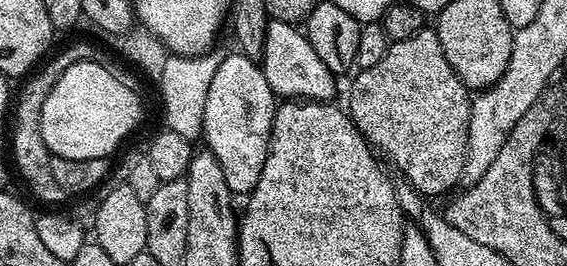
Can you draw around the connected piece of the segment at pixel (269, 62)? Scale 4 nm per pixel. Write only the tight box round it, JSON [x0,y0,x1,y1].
[259,19,338,101]

